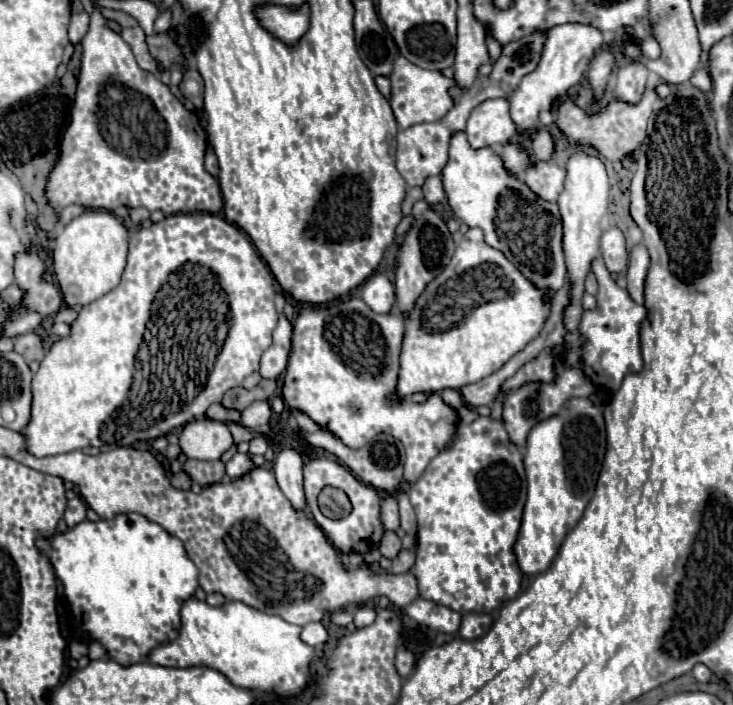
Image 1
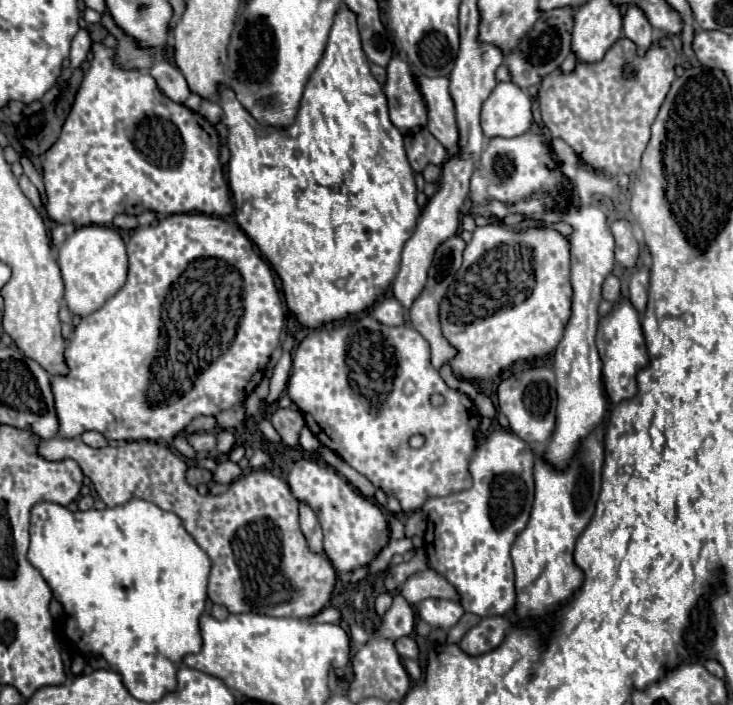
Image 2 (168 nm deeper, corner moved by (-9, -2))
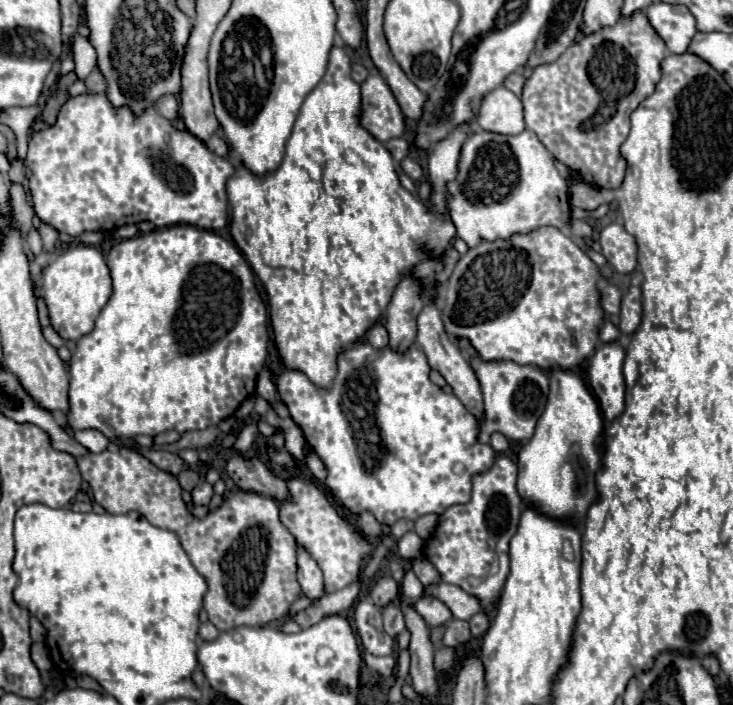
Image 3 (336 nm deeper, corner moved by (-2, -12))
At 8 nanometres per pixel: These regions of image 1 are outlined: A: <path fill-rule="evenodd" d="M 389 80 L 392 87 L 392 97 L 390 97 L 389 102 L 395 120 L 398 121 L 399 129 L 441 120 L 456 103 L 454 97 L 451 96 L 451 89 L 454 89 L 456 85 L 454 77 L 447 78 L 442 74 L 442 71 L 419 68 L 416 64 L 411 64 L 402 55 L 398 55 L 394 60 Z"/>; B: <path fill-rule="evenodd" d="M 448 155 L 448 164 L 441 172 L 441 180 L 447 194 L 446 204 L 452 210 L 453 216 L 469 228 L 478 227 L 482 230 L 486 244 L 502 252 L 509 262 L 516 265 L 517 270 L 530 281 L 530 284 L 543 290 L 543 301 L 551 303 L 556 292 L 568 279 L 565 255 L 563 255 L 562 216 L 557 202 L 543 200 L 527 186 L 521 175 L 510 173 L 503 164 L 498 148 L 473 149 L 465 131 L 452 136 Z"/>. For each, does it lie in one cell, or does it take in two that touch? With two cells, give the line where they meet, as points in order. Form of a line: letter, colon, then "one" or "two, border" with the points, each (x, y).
A: one
B: one

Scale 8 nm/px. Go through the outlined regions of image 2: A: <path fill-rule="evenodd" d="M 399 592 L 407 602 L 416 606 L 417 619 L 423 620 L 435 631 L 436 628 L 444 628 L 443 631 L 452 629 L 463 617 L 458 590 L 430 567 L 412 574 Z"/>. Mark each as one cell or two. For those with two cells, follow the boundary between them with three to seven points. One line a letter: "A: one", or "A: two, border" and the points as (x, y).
A: two, border (459, 601), (427, 597), (416, 607)

